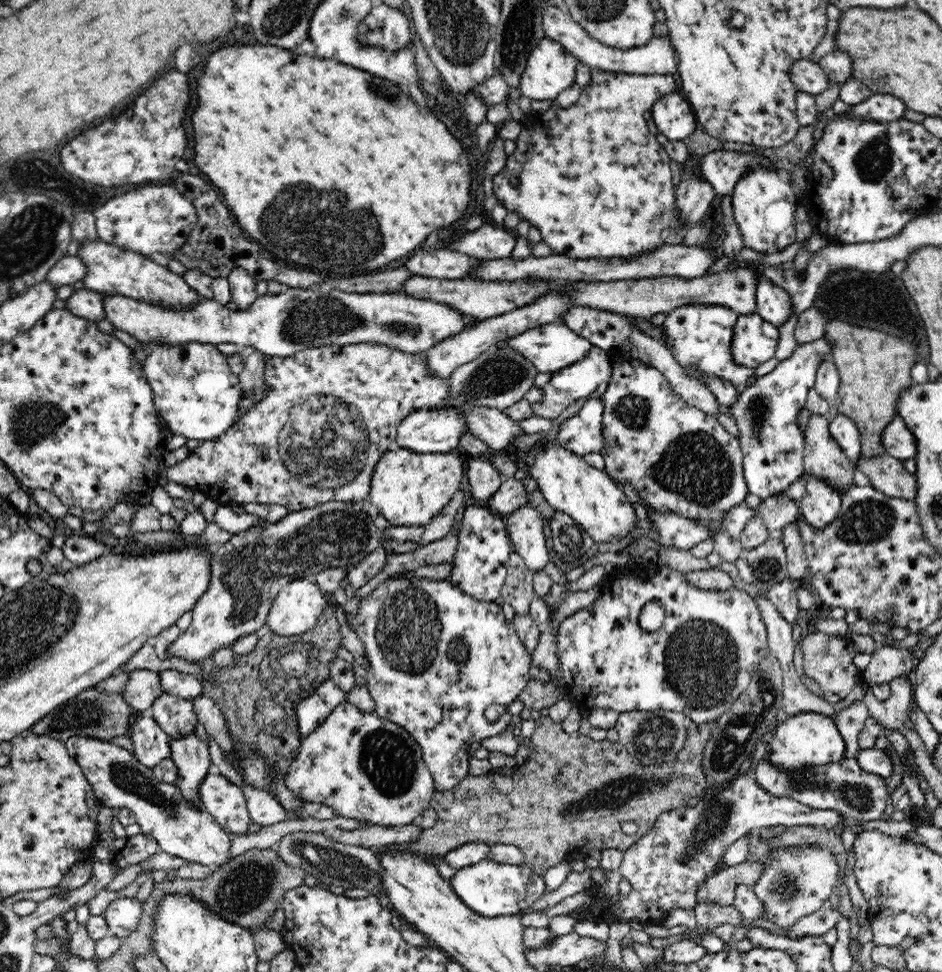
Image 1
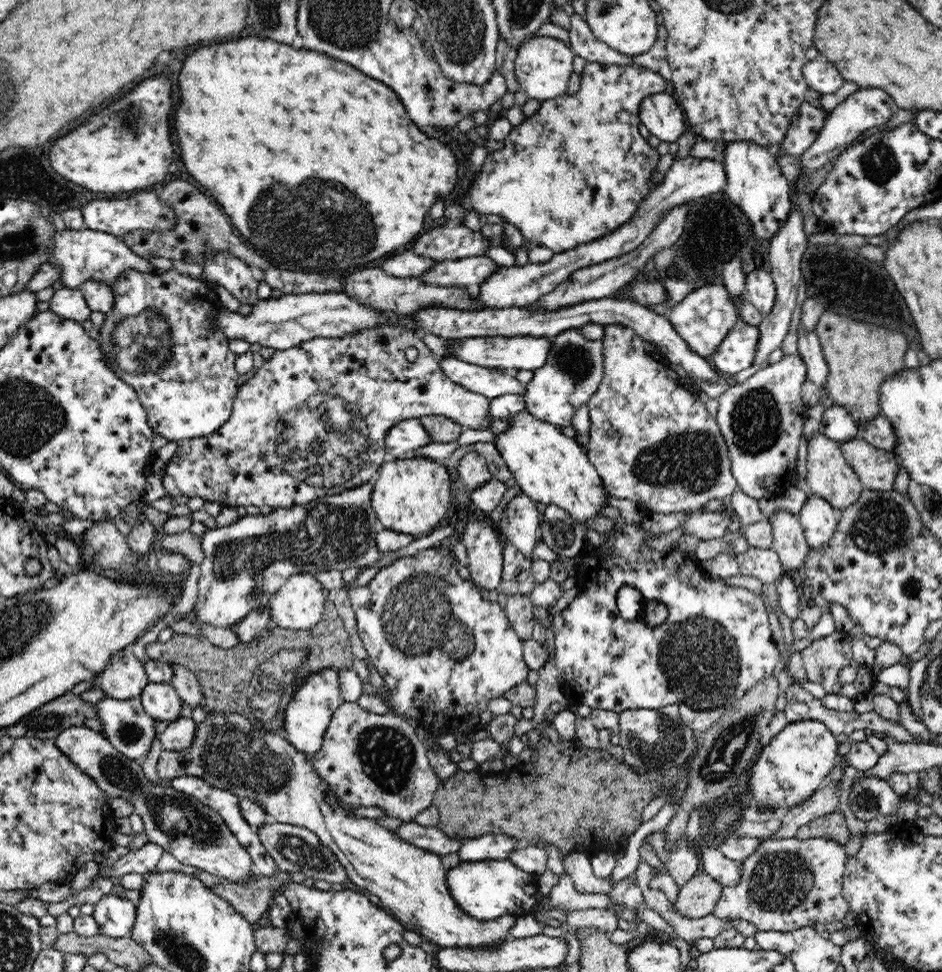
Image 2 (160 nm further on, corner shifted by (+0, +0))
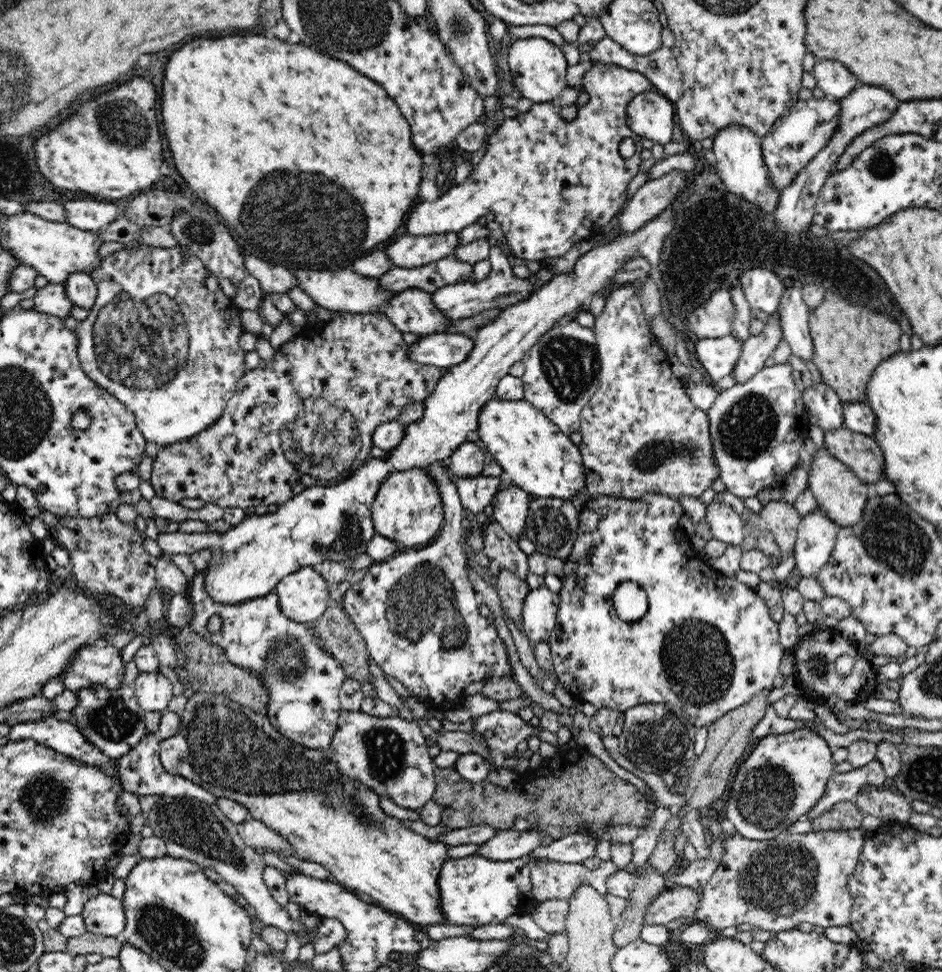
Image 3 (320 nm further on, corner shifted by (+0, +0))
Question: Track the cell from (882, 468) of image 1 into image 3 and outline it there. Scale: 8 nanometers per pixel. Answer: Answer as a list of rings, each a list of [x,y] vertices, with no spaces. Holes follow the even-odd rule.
[[[842,426],[824,431],[824,448],[848,466],[862,483],[872,484],[883,479],[883,451],[872,436],[854,433]]]

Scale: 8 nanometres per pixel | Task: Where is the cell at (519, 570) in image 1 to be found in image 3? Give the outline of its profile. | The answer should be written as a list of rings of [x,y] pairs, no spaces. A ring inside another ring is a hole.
[[[495,521],[487,522],[482,528],[483,554],[490,559],[490,574],[498,574],[502,568],[525,580],[529,572],[527,555],[518,548],[514,538]]]

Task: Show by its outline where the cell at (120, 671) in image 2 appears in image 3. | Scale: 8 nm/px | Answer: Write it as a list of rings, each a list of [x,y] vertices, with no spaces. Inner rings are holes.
[[[106,644],[82,646],[70,662],[60,672],[62,685],[70,691],[102,684],[108,689],[119,688],[122,684],[124,664],[120,659],[120,649]]]

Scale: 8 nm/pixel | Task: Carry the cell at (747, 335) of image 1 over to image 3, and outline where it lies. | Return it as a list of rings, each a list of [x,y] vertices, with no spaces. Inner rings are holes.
[[[724,335],[722,338],[696,338],[692,349],[714,385],[720,378],[730,375],[742,345],[740,339]]]

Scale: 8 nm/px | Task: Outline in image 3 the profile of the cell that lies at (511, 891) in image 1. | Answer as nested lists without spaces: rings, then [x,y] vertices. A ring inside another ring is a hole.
[[[478,853],[464,858],[447,857],[438,874],[438,885],[441,914],[447,924],[454,926],[506,925],[508,917],[522,917],[536,903],[530,871],[522,858],[500,861]]]

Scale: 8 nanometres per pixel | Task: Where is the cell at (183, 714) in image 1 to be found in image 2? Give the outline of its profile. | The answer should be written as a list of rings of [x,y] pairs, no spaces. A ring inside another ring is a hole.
[[[168,681],[149,682],[139,697],[146,714],[159,719],[176,720],[180,716],[182,699]]]

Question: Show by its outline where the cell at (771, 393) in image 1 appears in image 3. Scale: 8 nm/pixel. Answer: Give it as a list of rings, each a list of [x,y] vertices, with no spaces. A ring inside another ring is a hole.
[[[787,363],[764,367],[748,382],[718,390],[707,416],[714,465],[729,493],[742,499],[765,488],[782,489],[786,476],[799,466],[809,416]]]

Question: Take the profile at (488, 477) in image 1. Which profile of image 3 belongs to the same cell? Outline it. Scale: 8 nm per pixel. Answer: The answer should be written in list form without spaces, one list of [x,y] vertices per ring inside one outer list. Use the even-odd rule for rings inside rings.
[[[464,441],[448,459],[449,468],[455,478],[482,475],[485,452],[480,443]]]

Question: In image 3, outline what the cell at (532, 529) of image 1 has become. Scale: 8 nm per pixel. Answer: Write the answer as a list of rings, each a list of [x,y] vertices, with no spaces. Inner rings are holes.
[[[508,483],[503,490],[492,496],[492,521],[501,527],[517,542],[519,536],[524,537],[524,520],[528,516],[528,493],[522,488]]]

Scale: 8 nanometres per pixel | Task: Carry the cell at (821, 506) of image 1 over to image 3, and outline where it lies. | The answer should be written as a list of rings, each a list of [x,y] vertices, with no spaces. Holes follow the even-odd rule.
[[[820,508],[802,517],[793,551],[795,566],[802,576],[818,576],[822,567],[830,561],[840,529],[840,525]]]

